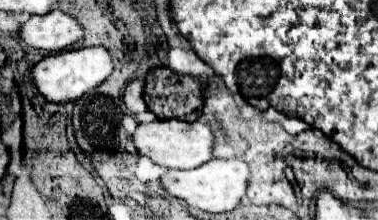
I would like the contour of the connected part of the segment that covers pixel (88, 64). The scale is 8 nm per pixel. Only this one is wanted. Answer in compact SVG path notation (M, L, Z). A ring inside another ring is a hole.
M89 46L89 48L65 50L59 54L45 56L41 62L35 64L31 76L33 76L39 92L47 100L57 102L57 104L65 104L65 102L79 100L85 92L103 84L111 72L113 72L113 60L111 60L109 50L103 46Z

